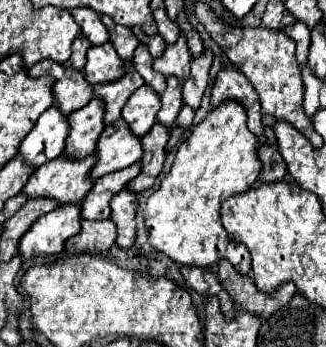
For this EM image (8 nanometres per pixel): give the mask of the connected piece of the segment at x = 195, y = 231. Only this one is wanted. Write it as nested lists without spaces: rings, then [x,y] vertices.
[[[237,101],[213,109],[193,129],[187,145],[177,149],[169,175],[147,199],[147,217],[143,209],[143,221],[149,231],[149,245],[179,265],[213,269],[219,259],[229,259],[241,275],[251,275],[251,255],[223,233],[219,209],[223,197],[245,193],[255,183],[261,171],[257,147],[259,141],[247,129],[245,109]]]

